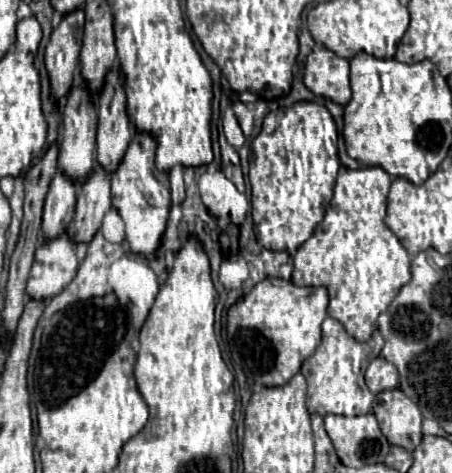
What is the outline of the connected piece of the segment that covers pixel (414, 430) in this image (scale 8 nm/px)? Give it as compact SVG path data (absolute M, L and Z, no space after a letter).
M401 389L377 393L373 413L391 445L413 451L421 443L421 411Z

